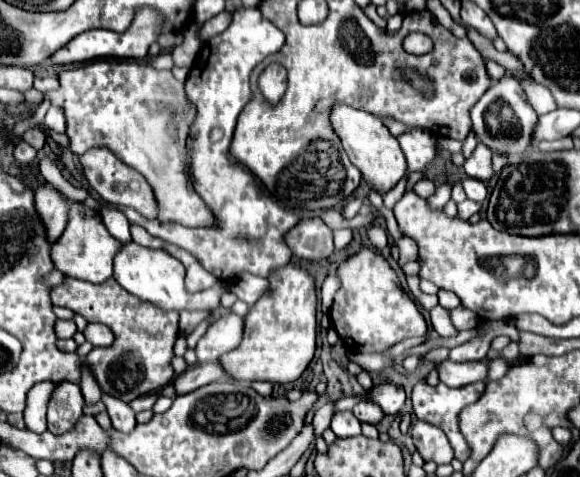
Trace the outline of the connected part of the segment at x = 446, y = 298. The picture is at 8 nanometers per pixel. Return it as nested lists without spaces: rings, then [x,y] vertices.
[[[439,291],[437,297],[439,297],[439,305],[443,305],[445,309],[455,309],[455,307],[461,305],[459,299],[453,293],[449,293],[449,291]]]

